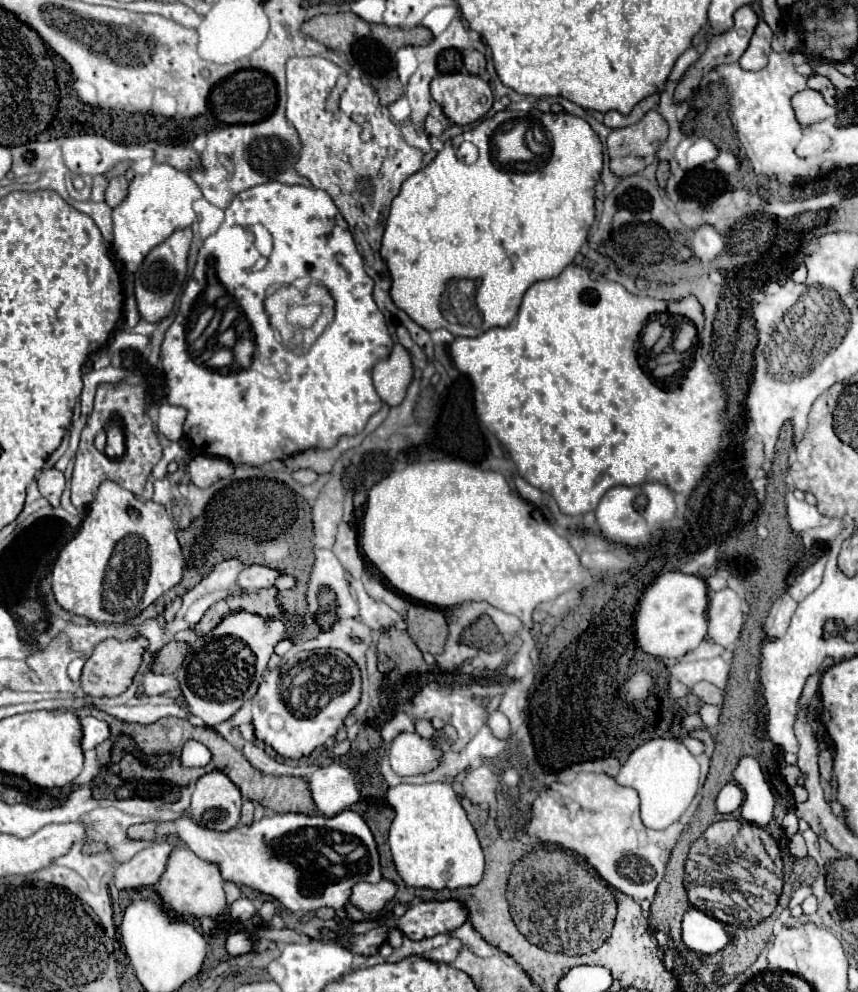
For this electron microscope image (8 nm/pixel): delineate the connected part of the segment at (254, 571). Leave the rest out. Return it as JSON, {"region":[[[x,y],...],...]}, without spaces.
{"region":[[[247,566],[239,578],[237,578],[237,586],[241,590],[261,590],[261,588],[271,588],[275,578],[279,576],[279,572],[273,572],[271,568],[261,568],[261,566]]]}

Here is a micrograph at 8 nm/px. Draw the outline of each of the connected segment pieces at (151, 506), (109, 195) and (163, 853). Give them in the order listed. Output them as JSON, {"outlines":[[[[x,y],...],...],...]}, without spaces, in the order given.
{"outlines":[[[[105,480],[97,490],[97,496],[77,536],[59,552],[57,562],[53,564],[51,590],[55,602],[63,610],[85,616],[93,624],[123,624],[133,620],[183,578],[185,560],[175,532],[177,528],[161,504],[137,498],[133,492],[121,488],[113,480]]],[[[125,176],[111,178],[109,188],[107,188],[107,192],[105,192],[105,202],[107,202],[111,208],[115,208],[115,206],[119,206],[125,198],[127,198],[127,178],[125,178]]],[[[159,840],[153,846],[141,850],[129,862],[117,866],[115,886],[119,890],[125,890],[125,888],[143,888],[157,884],[161,874],[165,872],[171,852],[173,846],[165,840]]]]}

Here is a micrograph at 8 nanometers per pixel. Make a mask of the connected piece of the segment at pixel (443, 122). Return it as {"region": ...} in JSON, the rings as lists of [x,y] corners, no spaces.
{"region":[[[431,112],[431,114],[425,118],[425,132],[427,132],[429,136],[441,136],[447,126],[449,126],[449,120],[447,120],[441,112]]]}

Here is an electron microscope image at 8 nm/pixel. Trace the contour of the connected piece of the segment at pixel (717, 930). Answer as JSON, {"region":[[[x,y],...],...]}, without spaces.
{"region":[[[687,910],[683,916],[683,944],[697,954],[715,954],[731,942],[723,922],[703,910]]]}

